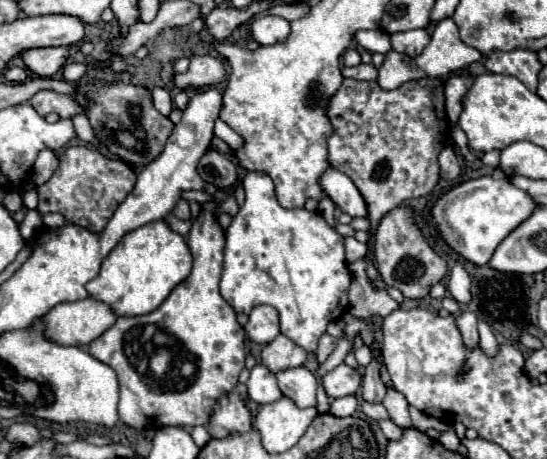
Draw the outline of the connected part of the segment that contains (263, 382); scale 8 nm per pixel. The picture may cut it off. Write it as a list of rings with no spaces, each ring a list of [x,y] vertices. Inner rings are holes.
[[[256,364],[252,368],[250,380],[246,382],[246,386],[248,386],[250,398],[258,404],[270,404],[282,398],[282,392],[278,390],[278,384],[276,384],[276,376],[264,364]]]

